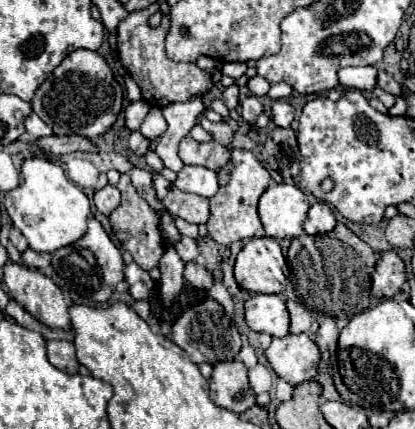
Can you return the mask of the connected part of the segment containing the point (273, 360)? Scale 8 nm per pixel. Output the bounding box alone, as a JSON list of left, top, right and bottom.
[265,334,319,386]

